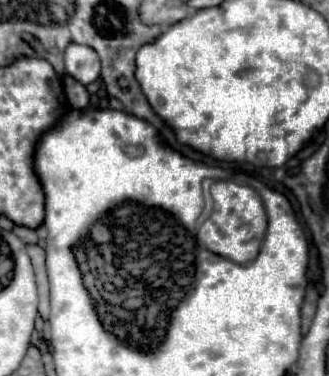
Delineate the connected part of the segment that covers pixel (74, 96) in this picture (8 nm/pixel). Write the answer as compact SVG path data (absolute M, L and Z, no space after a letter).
M65 74L63 76L63 88L65 88L65 94L67 94L67 100L69 100L71 108L85 108L89 104L89 92L75 78Z

